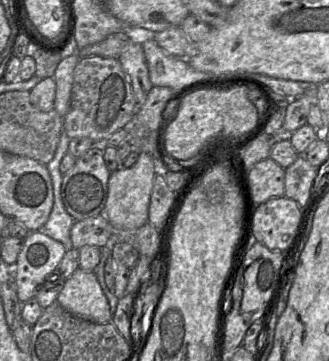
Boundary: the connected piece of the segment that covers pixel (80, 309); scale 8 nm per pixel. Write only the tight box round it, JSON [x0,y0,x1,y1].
[56,269,112,324]

